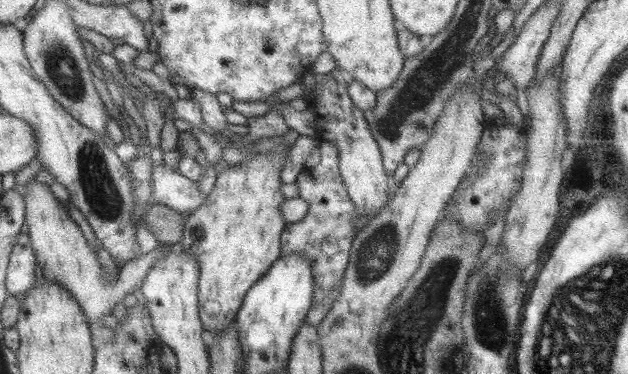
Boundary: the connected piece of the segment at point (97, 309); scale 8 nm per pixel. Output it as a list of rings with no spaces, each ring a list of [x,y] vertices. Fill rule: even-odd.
[[[32,178],[23,186],[20,194],[23,196],[25,204],[24,222],[29,236],[28,244],[34,251],[37,265],[42,272],[42,278],[57,282],[62,288],[71,292],[88,325],[95,324],[96,319],[101,316],[110,315],[110,311],[114,309],[114,304],[120,303],[126,294],[132,294],[135,289],[139,288],[151,266],[154,266],[156,261],[163,256],[165,246],[168,245],[158,242],[154,249],[149,252],[140,253],[136,258],[125,261],[120,266],[120,273],[117,274],[113,285],[109,285],[105,279],[103,268],[86,243],[80,229],[68,217],[60,205],[62,202],[50,193],[48,186],[37,183]]]

